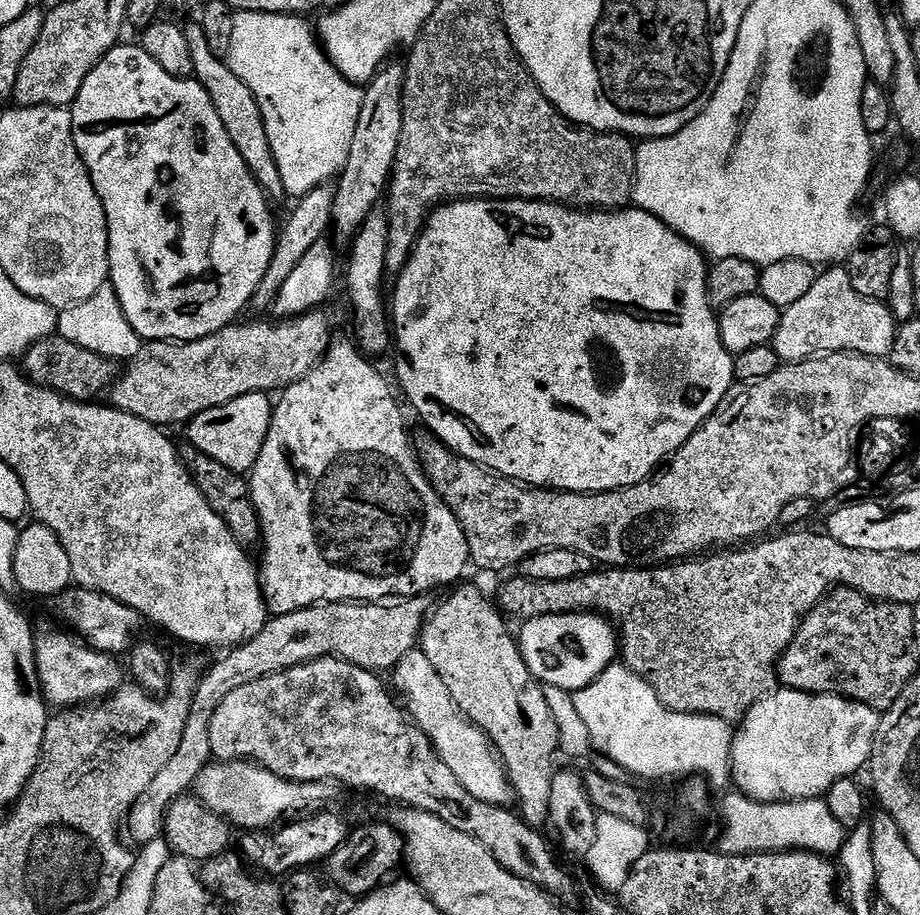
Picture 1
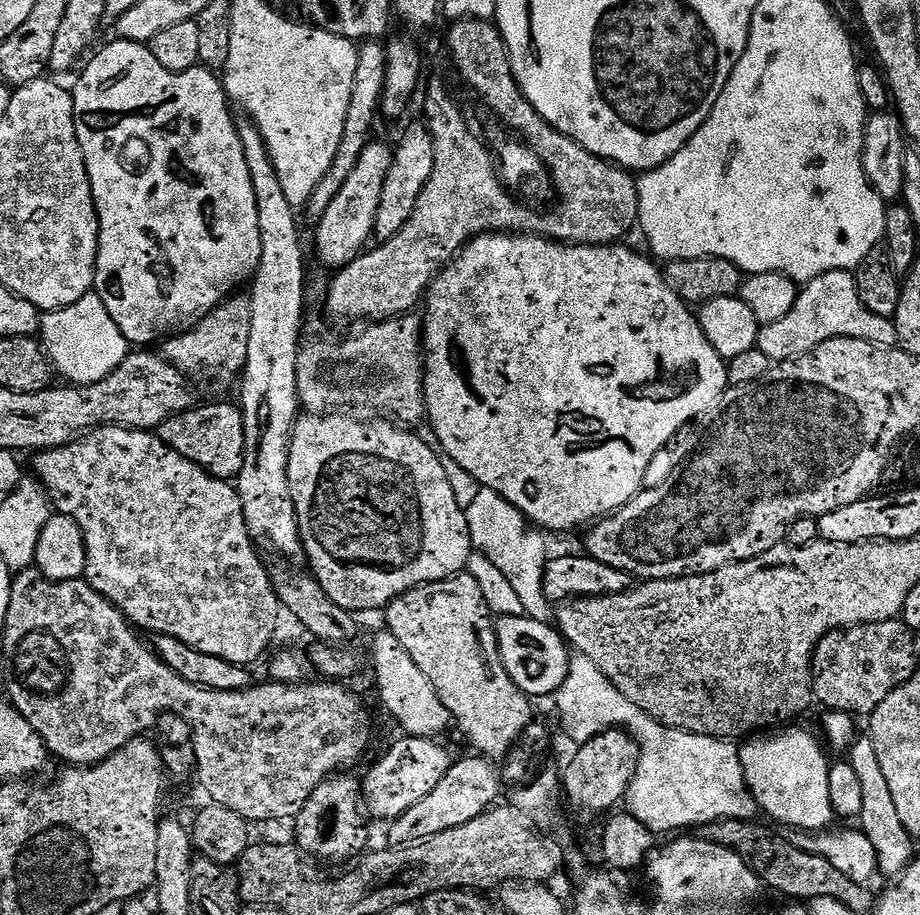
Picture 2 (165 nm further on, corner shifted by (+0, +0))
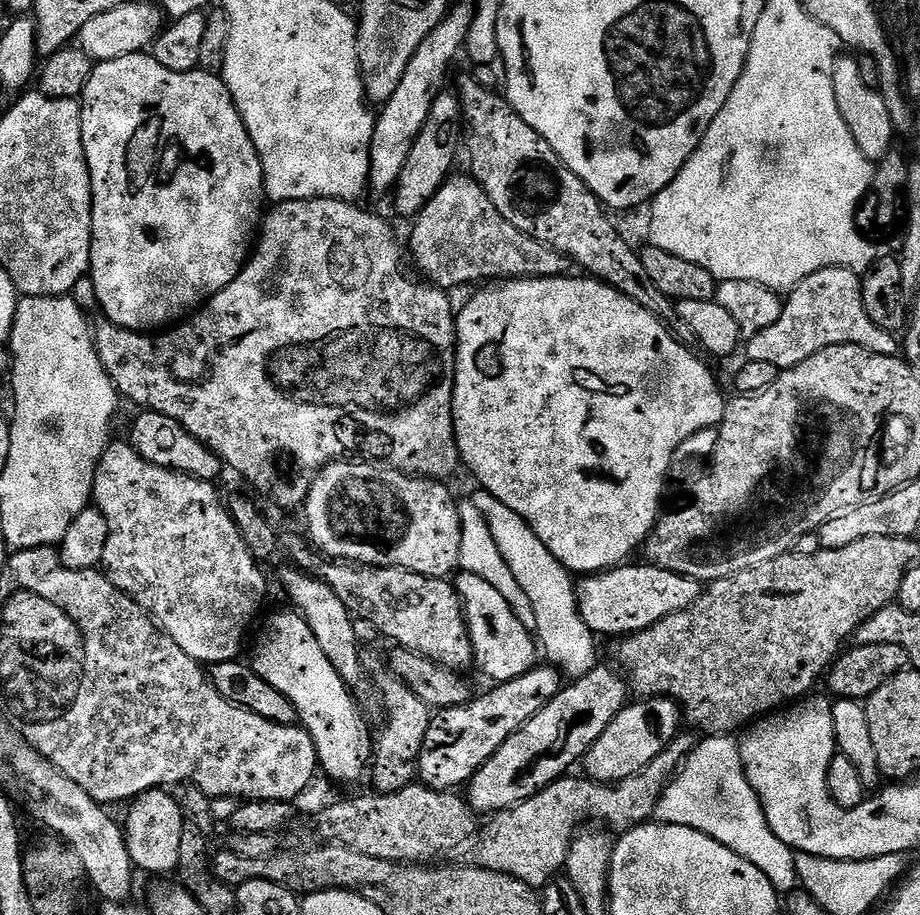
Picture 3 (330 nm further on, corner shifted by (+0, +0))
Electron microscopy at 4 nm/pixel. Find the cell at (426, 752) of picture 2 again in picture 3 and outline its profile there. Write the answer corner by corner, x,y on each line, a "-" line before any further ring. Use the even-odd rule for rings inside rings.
537,666
518,678
497,683
489,692
481,696
479,693
467,704
439,709
426,730
426,742
422,742
419,783
438,792
463,789
472,775
498,751
502,742
524,728
538,710
546,707
560,693
561,687
560,669

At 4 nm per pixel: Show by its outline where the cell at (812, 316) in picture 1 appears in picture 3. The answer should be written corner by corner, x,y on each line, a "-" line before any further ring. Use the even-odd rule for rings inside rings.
823,268
787,293
784,309
774,326
766,326
766,330
747,337
746,356
748,360
770,362
783,370
806,362
806,358
818,354
818,350
826,350
826,346
839,344
862,346
874,354
887,356
898,352
897,337
874,326
870,314
866,314
861,277
848,268

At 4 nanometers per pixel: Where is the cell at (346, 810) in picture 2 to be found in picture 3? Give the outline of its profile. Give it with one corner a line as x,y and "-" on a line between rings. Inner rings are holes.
383,659
368,660
367,671
370,673
371,683
380,691
380,700
388,711
388,717
384,720
384,729
374,736
372,755
370,757
370,776
376,783
377,793
391,793
403,790
413,783
418,776
418,765
422,754
422,742
426,742
426,730
430,726
433,713
410,690
410,686
403,684
398,676
392,673
391,668

